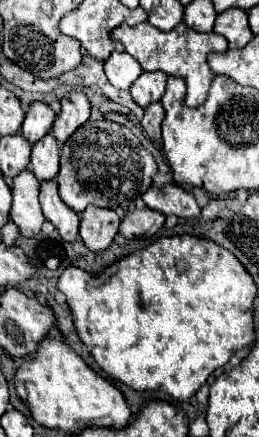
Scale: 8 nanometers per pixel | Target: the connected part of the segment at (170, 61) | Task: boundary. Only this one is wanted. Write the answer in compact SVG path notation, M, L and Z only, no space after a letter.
M141 22L137 26L121 24L111 32L111 38L119 40L125 46L125 50L141 64L143 70L149 70L149 72L163 70L169 76L185 78L185 82L187 82L185 104L189 104L189 106L199 106L207 98L211 80L213 80L213 72L207 64L207 54L227 50L227 40L223 36L219 36L215 32L209 32L209 34L195 32L193 28L189 28L183 22L179 26L175 26L171 32L159 32L149 22Z

